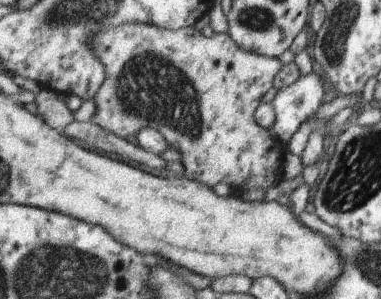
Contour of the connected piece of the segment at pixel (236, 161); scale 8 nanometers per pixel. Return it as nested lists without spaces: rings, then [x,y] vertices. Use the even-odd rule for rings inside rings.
[[[124,23],[118,26],[103,26],[99,28],[90,39],[90,47],[92,53],[97,59],[100,59],[101,65],[104,66],[106,78],[103,85],[101,85],[99,91],[93,101],[95,104],[95,113],[91,119],[95,125],[113,133],[117,137],[127,137],[128,134],[132,134],[141,129],[142,127],[150,127],[158,131],[162,136],[168,147],[176,149],[180,153],[180,157],[187,159],[187,177],[189,179],[195,179],[195,181],[201,181],[205,183],[207,187],[213,187],[217,183],[227,183],[231,189],[239,187],[244,191],[249,189],[267,189],[269,185],[273,185],[277,181],[277,173],[279,173],[279,161],[281,161],[281,143],[275,141],[275,138],[269,137],[269,131],[259,127],[255,121],[253,121],[253,111],[259,105],[261,101],[261,95],[271,87],[271,81],[273,75],[276,75],[280,71],[282,66],[278,58],[268,58],[265,56],[257,55],[253,52],[243,51],[236,46],[236,43],[232,40],[231,36],[227,32],[217,33],[213,32],[211,37],[204,37],[200,31],[192,26],[181,28],[180,30],[164,30],[156,28],[147,24],[132,24]]]

